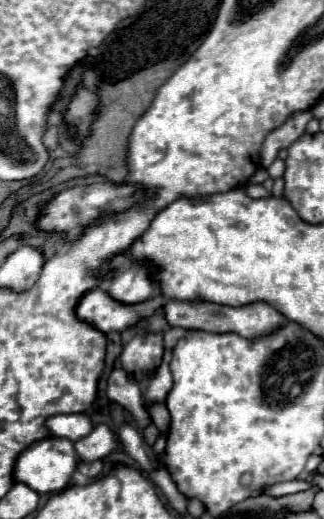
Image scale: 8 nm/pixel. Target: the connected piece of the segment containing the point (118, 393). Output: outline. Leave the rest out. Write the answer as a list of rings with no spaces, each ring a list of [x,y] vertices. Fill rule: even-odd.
[[[123,368],[111,372],[109,384],[107,384],[107,396],[113,402],[127,408],[135,416],[135,422],[139,424],[139,428],[145,428],[151,424],[151,416],[149,416],[149,412],[145,412],[145,406],[143,406],[141,390],[133,380],[129,380],[129,376]]]

